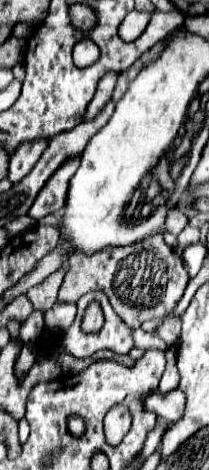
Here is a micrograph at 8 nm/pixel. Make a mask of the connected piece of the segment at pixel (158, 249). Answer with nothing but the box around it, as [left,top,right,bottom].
[57,234,189,328]

